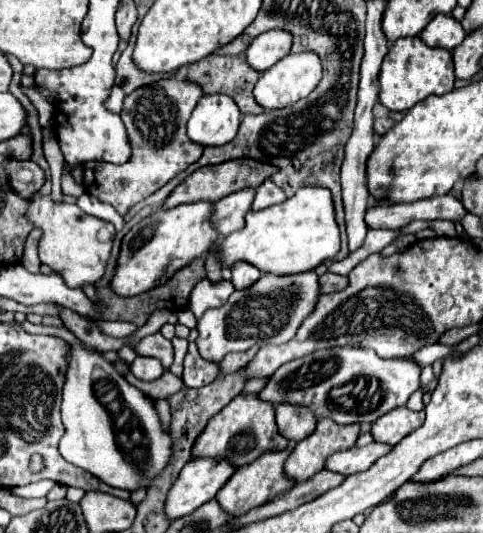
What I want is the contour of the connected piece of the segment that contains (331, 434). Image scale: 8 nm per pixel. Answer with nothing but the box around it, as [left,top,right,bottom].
[284,421,358,483]

